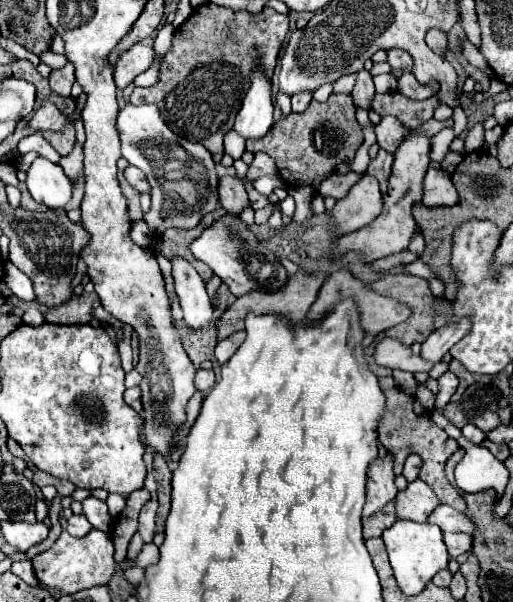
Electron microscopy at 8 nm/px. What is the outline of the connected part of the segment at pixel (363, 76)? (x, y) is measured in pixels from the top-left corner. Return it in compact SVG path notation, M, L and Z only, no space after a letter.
M361 70L357 72L357 82L355 82L355 88L351 92L353 100L363 106L365 110L369 110L369 102L375 94L375 86L373 86L373 80L371 80L371 74L367 70Z

